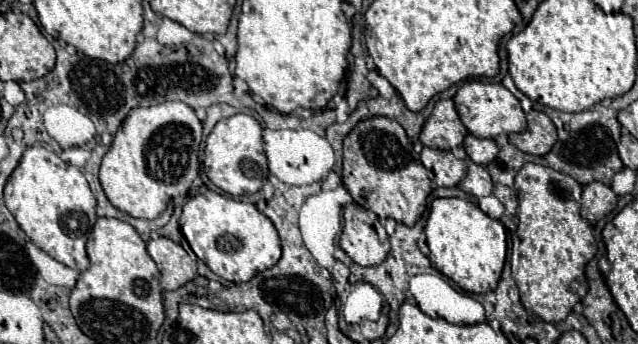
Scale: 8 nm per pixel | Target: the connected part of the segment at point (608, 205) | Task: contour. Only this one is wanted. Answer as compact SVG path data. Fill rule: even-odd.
M593 181L585 185L583 197L581 197L581 215L587 221L603 219L615 209L615 205L617 205L617 195L609 185L601 181Z

